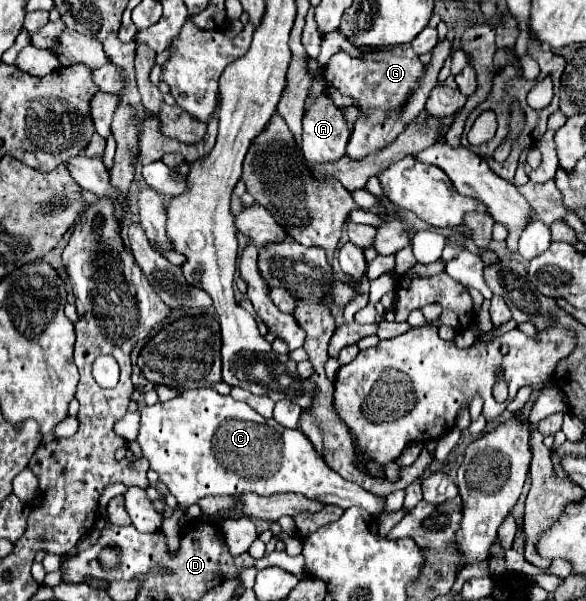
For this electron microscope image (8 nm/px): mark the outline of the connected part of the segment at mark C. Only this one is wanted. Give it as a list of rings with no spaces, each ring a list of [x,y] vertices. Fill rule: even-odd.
[[[211,387],[183,391],[165,403],[145,407],[137,441],[151,469],[157,471],[183,509],[207,495],[301,493],[307,499],[343,509],[359,505],[375,517],[387,513],[385,499],[331,471],[299,429],[281,427],[273,417],[265,419],[247,403],[239,403]]]

